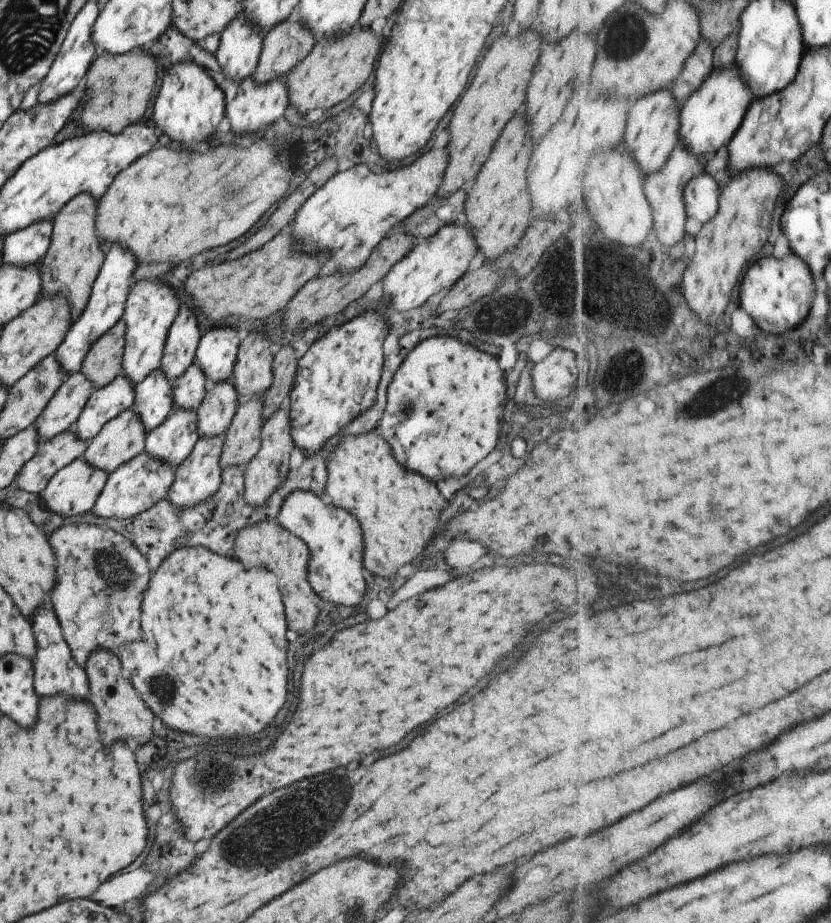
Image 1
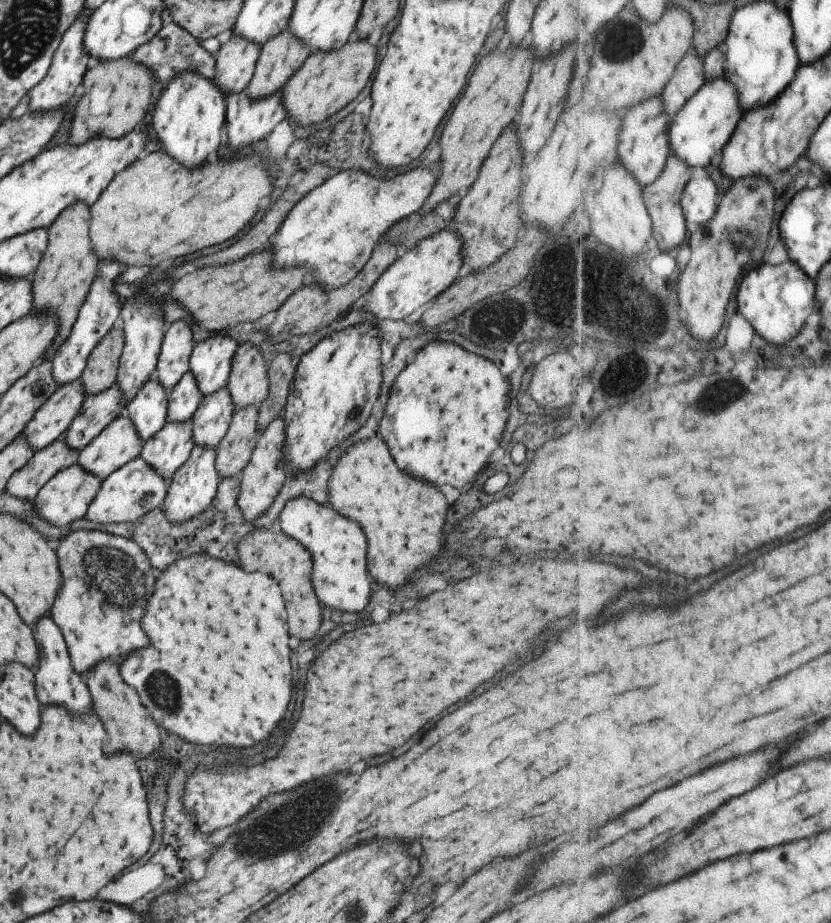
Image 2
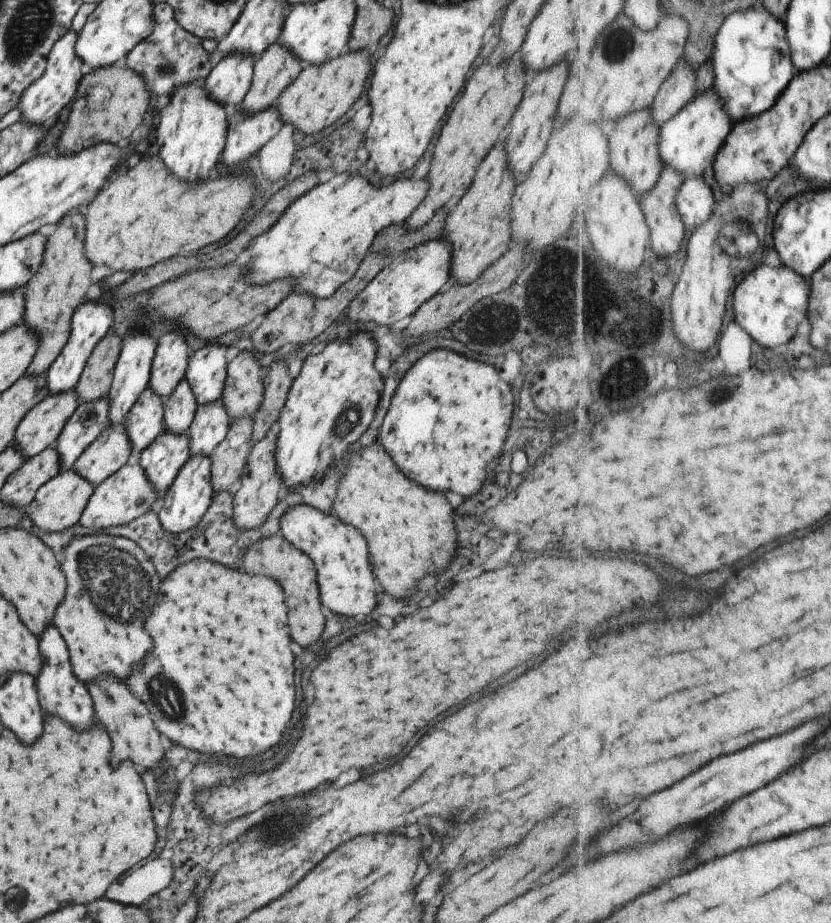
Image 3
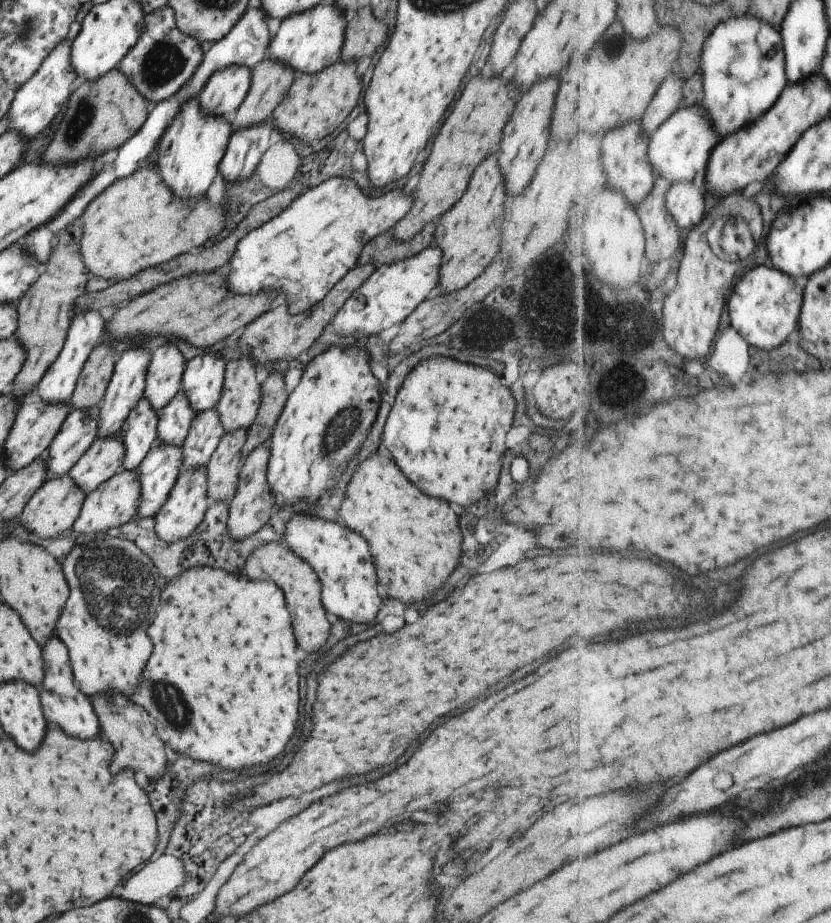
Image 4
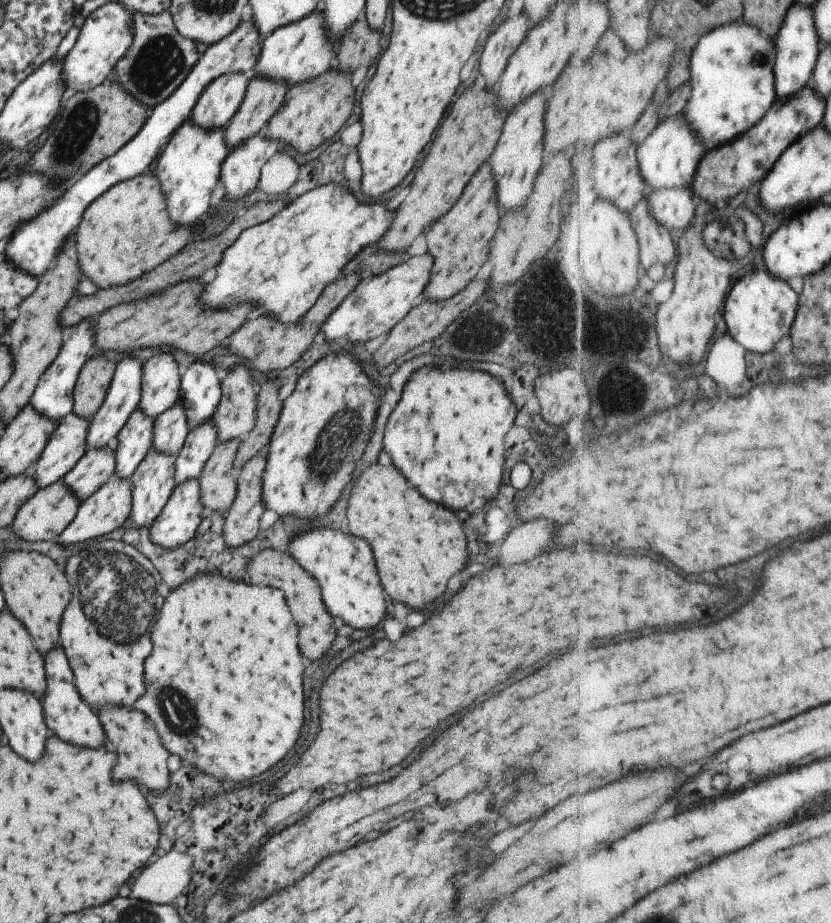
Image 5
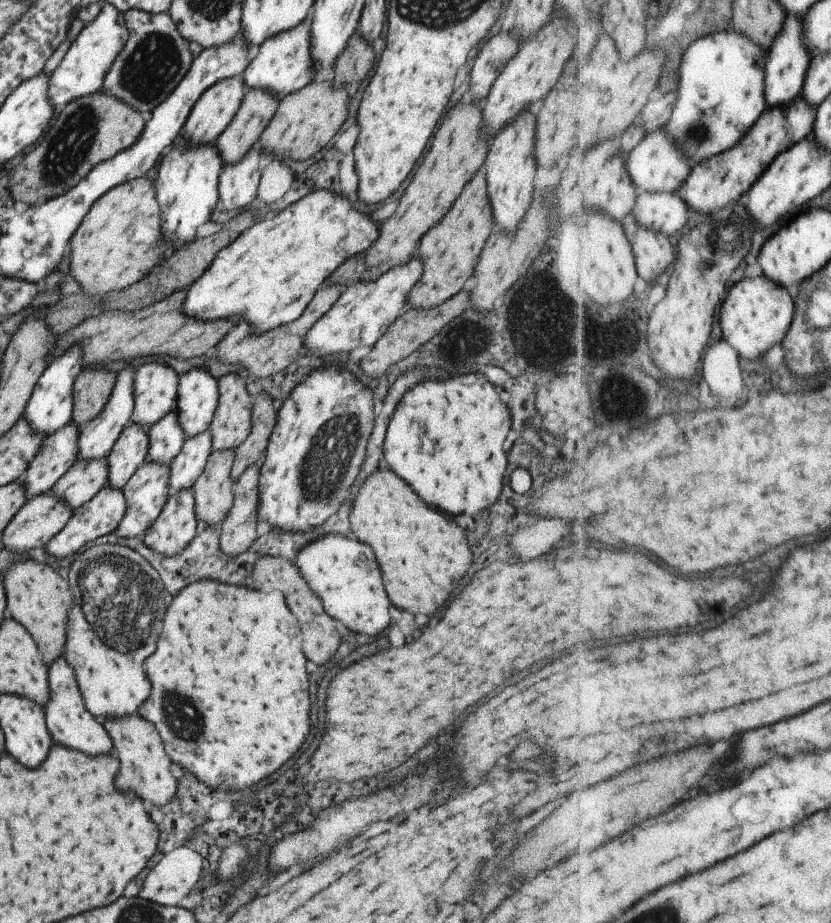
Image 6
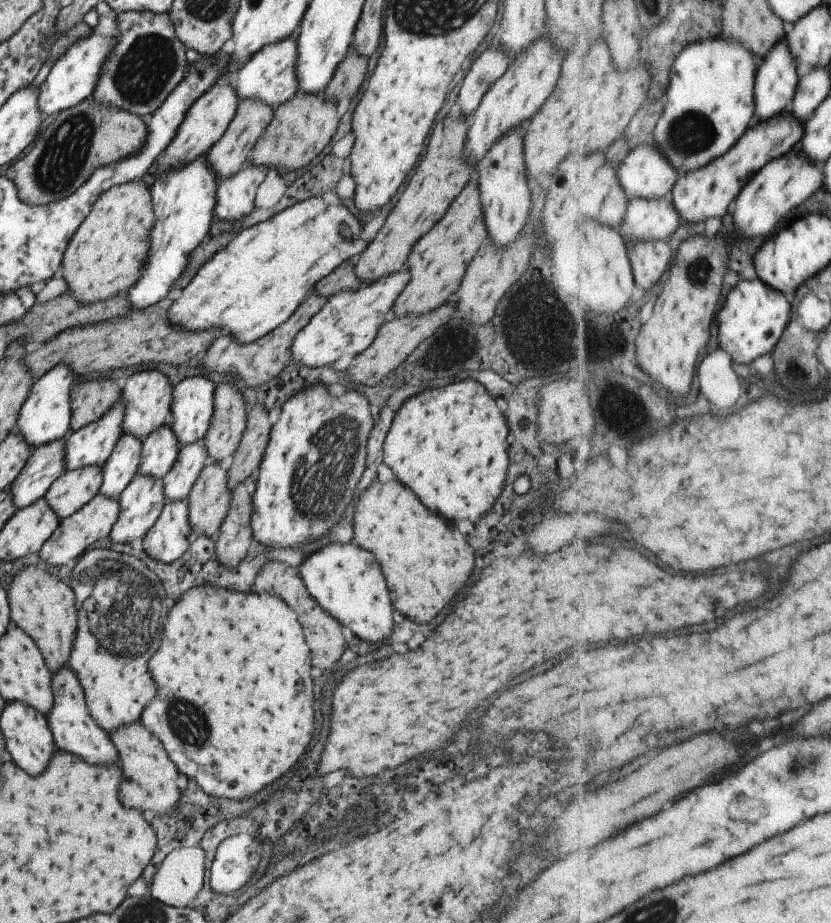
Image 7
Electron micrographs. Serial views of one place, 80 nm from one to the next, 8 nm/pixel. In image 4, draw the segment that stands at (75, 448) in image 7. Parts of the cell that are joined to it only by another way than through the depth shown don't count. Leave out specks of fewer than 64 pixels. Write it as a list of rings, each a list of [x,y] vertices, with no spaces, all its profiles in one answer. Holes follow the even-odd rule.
[[[129,347],[127,350],[123,350],[121,355],[117,357],[107,388],[104,390],[103,398],[99,402],[100,413],[98,414],[97,437],[105,438],[107,435],[119,432],[120,426],[127,418],[128,412],[142,397],[149,359],[149,350],[143,347]]]

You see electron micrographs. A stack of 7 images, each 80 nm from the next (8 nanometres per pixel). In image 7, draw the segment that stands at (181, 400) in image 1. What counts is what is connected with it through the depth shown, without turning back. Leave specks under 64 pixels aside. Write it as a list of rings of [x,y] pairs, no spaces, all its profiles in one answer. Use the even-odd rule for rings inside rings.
[[[169,424],[159,426],[142,440],[137,473],[161,479],[173,466],[179,449],[179,441]]]

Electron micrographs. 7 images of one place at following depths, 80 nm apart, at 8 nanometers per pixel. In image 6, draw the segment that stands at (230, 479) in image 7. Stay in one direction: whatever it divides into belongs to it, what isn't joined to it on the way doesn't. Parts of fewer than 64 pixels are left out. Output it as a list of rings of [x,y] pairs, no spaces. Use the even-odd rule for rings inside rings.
[[[261,391],[253,400],[250,417],[249,434],[234,449],[234,459],[230,468],[232,482],[242,474],[249,465],[253,465],[259,454],[266,450],[266,444],[275,426],[276,411],[269,393]]]

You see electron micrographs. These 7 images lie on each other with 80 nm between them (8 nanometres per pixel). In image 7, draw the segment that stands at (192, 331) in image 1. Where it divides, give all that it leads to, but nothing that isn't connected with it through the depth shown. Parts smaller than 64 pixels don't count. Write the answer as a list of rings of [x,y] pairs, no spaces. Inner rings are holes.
[[[156,369],[134,372],[120,382],[121,399],[124,400],[122,432],[132,434],[143,440],[152,430],[166,424],[170,414],[170,397],[173,387],[160,371]]]

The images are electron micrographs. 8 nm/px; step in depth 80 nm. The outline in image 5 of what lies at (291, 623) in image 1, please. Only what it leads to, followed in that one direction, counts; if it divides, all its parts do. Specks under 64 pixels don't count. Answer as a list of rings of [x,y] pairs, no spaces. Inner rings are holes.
[[[271,547],[260,550],[254,554],[246,564],[246,574],[251,584],[257,586],[275,586],[285,594],[287,608],[293,616],[293,622],[299,630],[299,650],[303,656],[315,660],[319,658],[333,642],[335,628],[325,612],[326,608],[319,598],[319,585],[317,581],[290,555],[287,551],[272,549]]]

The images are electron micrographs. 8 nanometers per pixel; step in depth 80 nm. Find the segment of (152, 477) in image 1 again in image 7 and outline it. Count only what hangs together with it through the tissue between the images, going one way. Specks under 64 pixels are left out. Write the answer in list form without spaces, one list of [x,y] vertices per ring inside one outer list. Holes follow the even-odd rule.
[[[97,493],[89,502],[79,507],[73,514],[60,520],[54,533],[41,545],[38,556],[51,566],[60,566],[86,551],[95,540],[103,540],[110,533],[112,524],[117,520],[119,503],[117,498],[107,498]]]

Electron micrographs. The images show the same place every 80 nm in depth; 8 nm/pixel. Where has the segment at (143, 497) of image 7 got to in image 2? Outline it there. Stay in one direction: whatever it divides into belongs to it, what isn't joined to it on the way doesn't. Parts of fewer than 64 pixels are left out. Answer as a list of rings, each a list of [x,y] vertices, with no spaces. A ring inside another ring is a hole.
[[[192,419],[183,422],[165,422],[142,443],[138,454],[160,477],[169,480],[171,475],[187,460],[194,447]]]

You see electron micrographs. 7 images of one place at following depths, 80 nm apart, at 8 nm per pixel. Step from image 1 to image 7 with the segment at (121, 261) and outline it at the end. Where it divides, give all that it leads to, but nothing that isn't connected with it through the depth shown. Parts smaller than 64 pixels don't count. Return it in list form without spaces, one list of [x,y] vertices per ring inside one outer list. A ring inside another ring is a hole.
[[[64,362],[52,366],[41,377],[33,380],[30,392],[21,405],[13,428],[13,431],[19,433],[31,449],[68,434],[70,428],[69,395],[77,380],[77,376]]]

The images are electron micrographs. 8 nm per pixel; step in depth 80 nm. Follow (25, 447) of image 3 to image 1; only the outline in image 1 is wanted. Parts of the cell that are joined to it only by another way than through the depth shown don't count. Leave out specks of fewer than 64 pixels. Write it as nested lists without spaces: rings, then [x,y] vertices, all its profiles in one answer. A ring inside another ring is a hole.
[[[80,371],[67,374],[51,400],[34,420],[33,426],[38,432],[37,440],[47,440],[71,429],[94,389],[92,382]]]

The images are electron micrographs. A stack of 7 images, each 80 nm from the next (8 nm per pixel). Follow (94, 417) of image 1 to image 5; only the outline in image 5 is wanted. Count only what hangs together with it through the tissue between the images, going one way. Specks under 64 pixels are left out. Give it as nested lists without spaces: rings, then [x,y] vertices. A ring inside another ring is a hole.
[[[69,411],[66,416],[58,422],[54,432],[51,433],[47,439],[40,457],[30,469],[31,476],[34,478],[38,488],[43,488],[54,482],[61,481],[63,475],[69,472],[77,460],[83,456],[83,453],[87,449],[86,434],[88,433],[89,425],[89,420],[77,416],[72,411]]]

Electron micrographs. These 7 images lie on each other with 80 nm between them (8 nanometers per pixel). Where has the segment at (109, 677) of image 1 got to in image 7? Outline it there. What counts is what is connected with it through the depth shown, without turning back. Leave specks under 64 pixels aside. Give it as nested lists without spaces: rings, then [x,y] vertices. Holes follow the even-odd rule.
[[[139,720],[111,729],[109,736],[123,770],[123,778],[119,782],[119,800],[123,802],[123,806],[151,810],[153,814],[169,814],[177,805],[176,800],[180,795],[179,787],[176,785],[179,772],[167,756],[161,741]]]

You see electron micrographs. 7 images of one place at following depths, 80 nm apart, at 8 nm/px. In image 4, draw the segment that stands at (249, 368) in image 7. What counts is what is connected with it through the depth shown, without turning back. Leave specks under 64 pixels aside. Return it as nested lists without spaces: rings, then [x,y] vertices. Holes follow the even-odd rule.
[[[373,263],[357,264],[347,274],[344,274],[344,277],[335,286],[332,286],[319,302],[308,306],[307,310],[302,310],[301,313],[292,315],[288,311],[288,304],[281,298],[278,306],[250,321],[237,339],[237,346],[248,351],[253,356],[254,362],[258,364],[273,362],[273,360],[290,361],[313,344],[313,341],[323,332],[323,328],[329,326],[330,320],[337,314],[340,306],[343,306],[347,297],[361,286],[361,283],[375,268]]]

